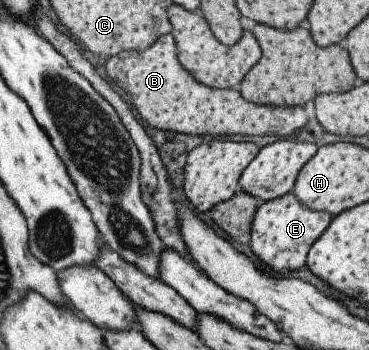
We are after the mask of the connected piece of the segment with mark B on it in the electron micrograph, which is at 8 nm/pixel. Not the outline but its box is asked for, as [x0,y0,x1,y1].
[104,34,306,137]

